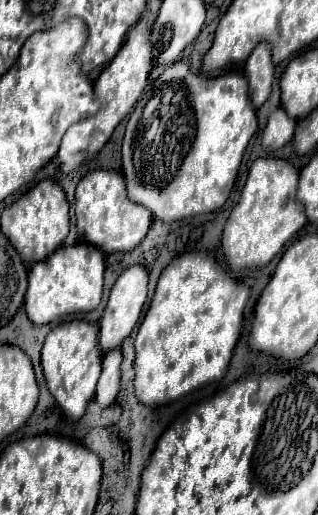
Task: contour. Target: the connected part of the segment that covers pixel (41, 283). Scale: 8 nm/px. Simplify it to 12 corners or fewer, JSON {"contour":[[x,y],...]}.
{"contour":[[62,245],[28,273],[34,325],[94,311],[104,255]]}

